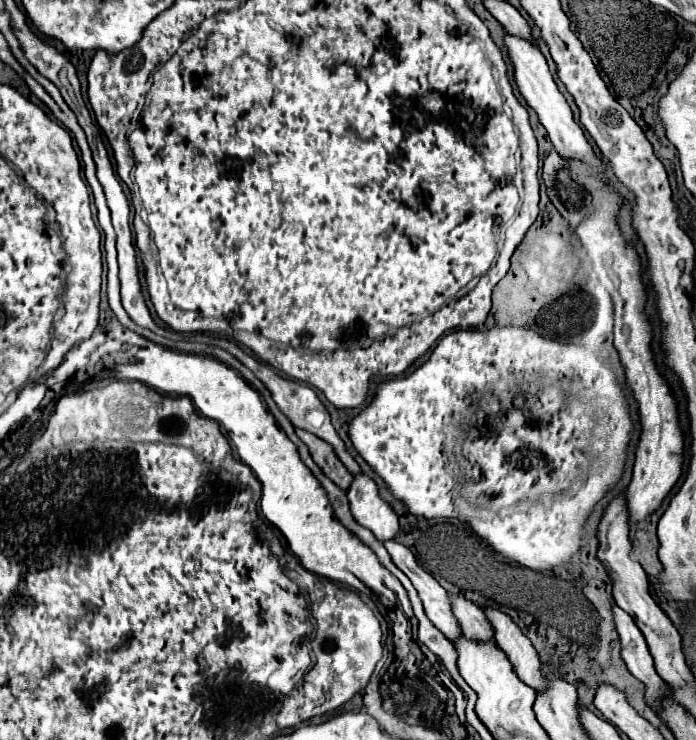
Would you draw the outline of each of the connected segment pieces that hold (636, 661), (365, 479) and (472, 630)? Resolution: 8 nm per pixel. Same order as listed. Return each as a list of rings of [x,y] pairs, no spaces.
[[[610,602],[610,610],[614,616],[614,626],[620,636],[622,644],[622,658],[628,666],[628,670],[646,684],[646,702],[652,710],[658,710],[658,698],[664,690],[664,680],[656,674],[652,656],[648,652],[646,640],[638,626],[634,624],[632,616],[626,614],[616,602]]]
[[[354,474],[348,488],[348,502],[356,522],[368,528],[380,542],[398,534],[398,516],[392,506],[380,498],[378,486],[368,474]]]
[[[450,596],[450,604],[452,604],[452,614],[454,618],[458,618],[460,626],[464,628],[464,634],[472,640],[486,640],[486,638],[494,638],[492,626],[488,624],[482,608],[478,608],[474,602],[462,598],[462,596]]]

